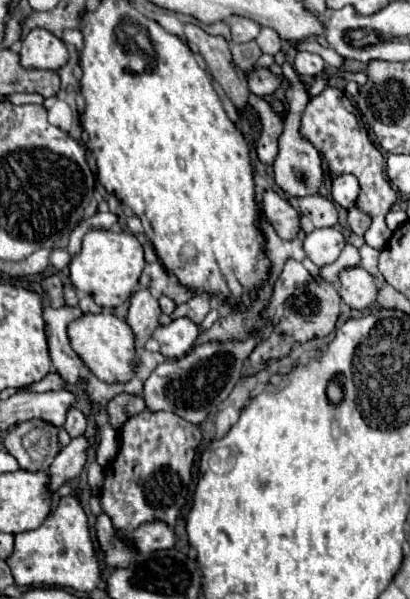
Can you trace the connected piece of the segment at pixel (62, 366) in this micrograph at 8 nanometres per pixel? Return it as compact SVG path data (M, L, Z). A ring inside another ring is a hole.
M44 307L46 337L52 365L70 385L76 385L80 381L80 371L84 367L84 361L74 353L68 337L68 325L78 317L82 317L80 307Z

